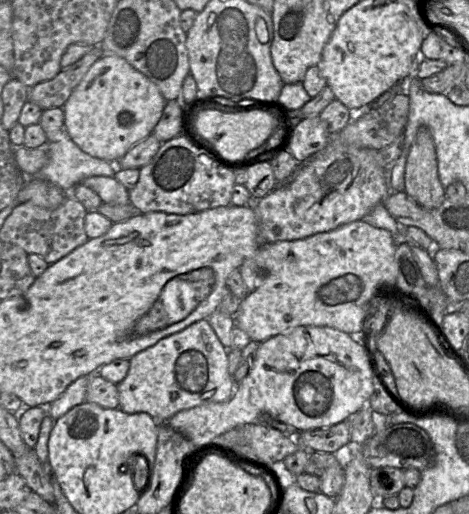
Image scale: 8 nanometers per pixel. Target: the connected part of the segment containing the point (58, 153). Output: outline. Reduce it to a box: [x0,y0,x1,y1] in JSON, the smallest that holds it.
[27,125,117,192]

